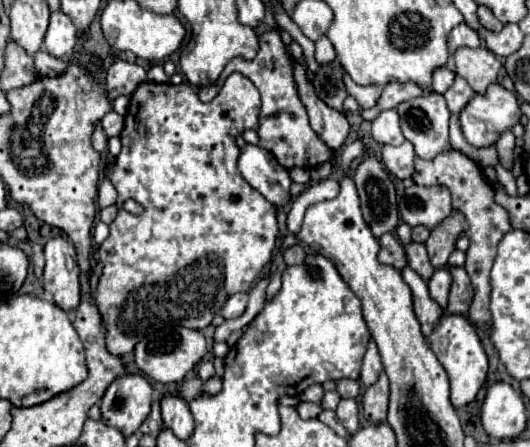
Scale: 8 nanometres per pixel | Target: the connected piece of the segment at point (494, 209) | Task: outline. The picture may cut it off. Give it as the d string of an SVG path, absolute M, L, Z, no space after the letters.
M449 149L439 153L435 159L425 161L425 159L415 159L415 171L413 171L413 181L417 185L443 185L451 191L451 201L453 201L453 211L459 211L467 219L467 231L465 235L469 237L469 249L467 249L467 259L465 259L465 271L471 279L471 285L475 289L473 303L469 307L469 319L483 331L491 329L491 319L489 319L489 271L493 265L493 255L497 251L497 243L505 233L509 233L513 227L509 223L509 213L505 207L501 207L495 201L495 191L491 183L483 177L483 169L479 167L477 161L469 159L457 149Z

